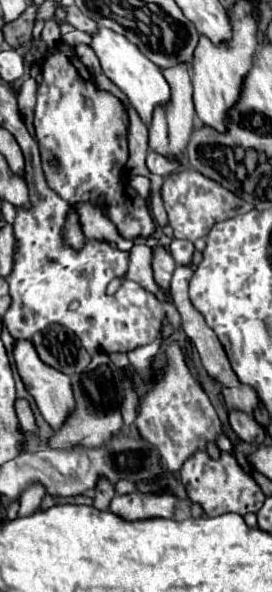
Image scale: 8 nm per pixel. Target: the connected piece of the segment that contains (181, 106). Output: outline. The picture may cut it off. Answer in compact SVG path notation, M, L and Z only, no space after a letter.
M170 67L170 71L162 69L166 83L170 83L170 103L156 107L152 115L152 123L148 127L148 147L158 153L166 155L168 159L182 159L186 143L192 135L194 127L194 103L192 103L192 79L190 67Z

